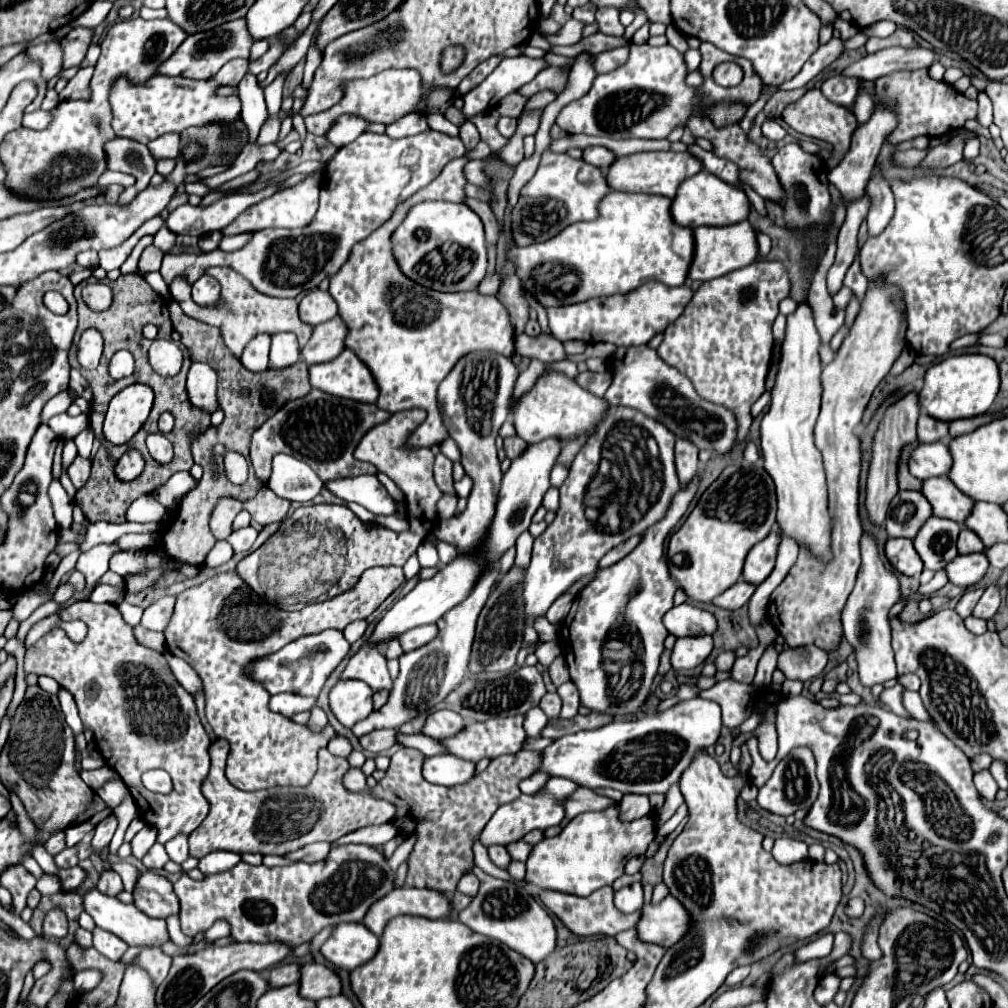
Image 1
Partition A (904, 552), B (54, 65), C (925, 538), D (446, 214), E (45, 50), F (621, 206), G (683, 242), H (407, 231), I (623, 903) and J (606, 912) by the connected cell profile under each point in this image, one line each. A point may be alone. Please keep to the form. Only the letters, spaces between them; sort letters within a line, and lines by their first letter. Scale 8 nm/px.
A
B E
C
D H
F G
I
J

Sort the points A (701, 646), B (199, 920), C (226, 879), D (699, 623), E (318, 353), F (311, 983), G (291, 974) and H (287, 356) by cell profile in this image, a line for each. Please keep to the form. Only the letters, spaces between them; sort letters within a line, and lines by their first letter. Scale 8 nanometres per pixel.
A
B C
D
E
F
G
H

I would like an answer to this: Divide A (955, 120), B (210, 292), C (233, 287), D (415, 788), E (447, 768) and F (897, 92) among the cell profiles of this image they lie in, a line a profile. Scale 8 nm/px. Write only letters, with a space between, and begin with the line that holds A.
A F
B
C
D
E

